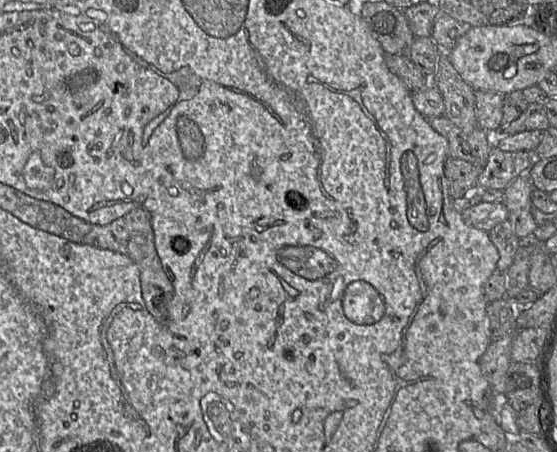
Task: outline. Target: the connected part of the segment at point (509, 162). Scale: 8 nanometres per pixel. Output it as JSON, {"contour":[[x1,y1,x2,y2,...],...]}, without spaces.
{"contour":[[493,147,478,176,478,188,504,190,516,177,525,175,535,161,535,150,507,152]]}

